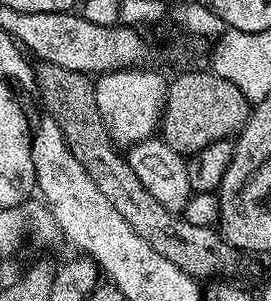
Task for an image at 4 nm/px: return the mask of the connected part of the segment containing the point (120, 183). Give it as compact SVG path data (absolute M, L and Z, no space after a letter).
M39 62L35 66L35 85L37 95L43 101L46 117L53 119L57 128L61 128L61 136L65 136L65 144L69 144L69 152L77 156L81 168L89 172L93 184L113 204L113 209L121 215L121 220L153 248L169 264L177 264L181 272L196 280L215 280L220 276L231 276L239 266L240 251L230 246L218 229L209 226L194 226L182 216L162 206L156 197L149 194L137 175L131 169L120 147L109 136L105 128L105 120L101 120L101 111L97 109L94 81L88 75L57 68L57 64Z

